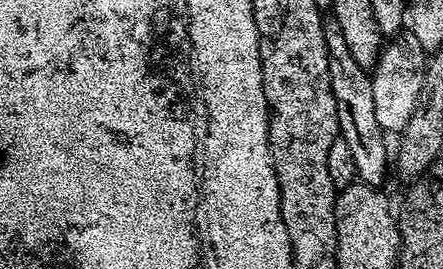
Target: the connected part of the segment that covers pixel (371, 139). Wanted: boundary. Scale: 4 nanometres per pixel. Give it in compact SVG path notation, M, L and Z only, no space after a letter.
M333 18L324 20L325 48L327 49L327 73L331 81L331 93L335 97L337 129L339 137L347 141L355 161L356 178L363 183L380 188L385 174L391 171L391 147L385 144L387 132L375 117L372 74L350 52L342 30Z

